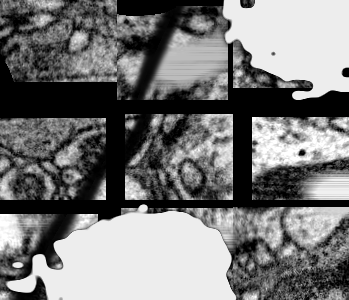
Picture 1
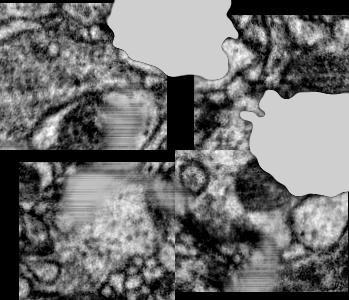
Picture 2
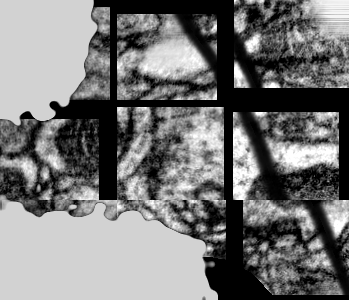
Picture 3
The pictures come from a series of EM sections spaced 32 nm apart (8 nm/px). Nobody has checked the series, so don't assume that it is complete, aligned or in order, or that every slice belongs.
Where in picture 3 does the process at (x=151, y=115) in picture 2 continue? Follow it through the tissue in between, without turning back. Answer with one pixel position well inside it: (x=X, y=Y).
(x=143, y=113)

